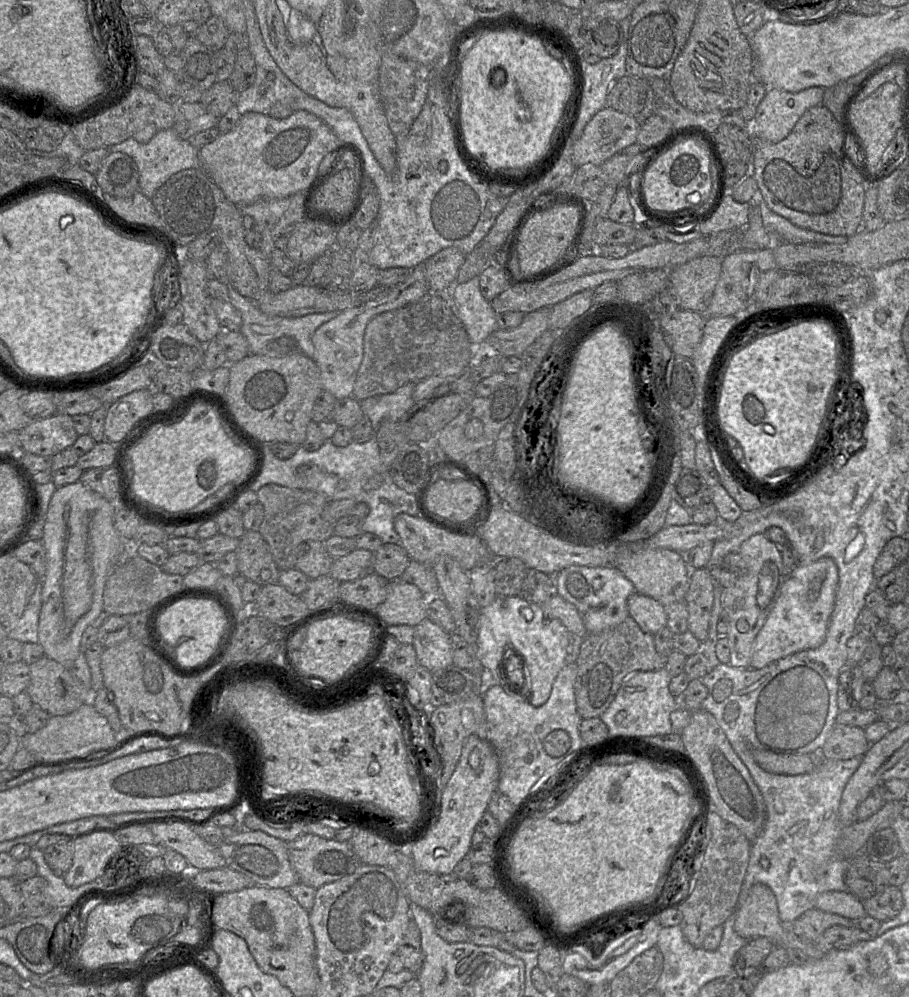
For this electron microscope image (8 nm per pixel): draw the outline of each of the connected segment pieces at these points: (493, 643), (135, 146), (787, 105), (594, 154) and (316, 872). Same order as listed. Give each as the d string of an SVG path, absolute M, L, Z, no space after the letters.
M520 595L509 597L496 597L488 606L480 609L480 617L477 632L477 666L480 668L481 680L487 685L501 685L507 692L515 690L515 687L508 686L507 677L509 666L518 666L521 675L518 679L527 685L531 705L542 706L549 698L552 685L566 664L567 647L570 643L570 633L559 619L545 616L541 605L527 601Z
M173 128L157 131L152 139L145 144L139 143L131 137L122 143L110 146L109 152L122 152L134 160L139 175L138 190L149 199L152 199L155 192L173 174L186 169L201 168L199 149L188 140L178 137Z
M809 87L796 93L767 89L752 119L752 133L770 143L783 140L806 110L821 105L824 89Z
M604 107L587 123L582 136L572 145L574 165L603 164L625 147L636 143L639 129L637 117Z
M314 834L300 835L287 842L290 863L296 872L299 882L315 889L352 874L360 861L348 842L325 839Z

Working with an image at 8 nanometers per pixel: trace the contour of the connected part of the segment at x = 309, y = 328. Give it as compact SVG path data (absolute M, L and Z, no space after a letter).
M229 282L228 294L231 303L240 312L242 317L242 325L240 332L246 337L249 344L250 354L263 354L264 348L273 340L284 337L293 338L298 344L298 349L306 356L314 360L314 346L312 343L312 336L315 330L323 323L333 319L340 311L331 311L324 313L312 313L299 317L282 317L268 315L260 310L255 301L252 301L242 296Z

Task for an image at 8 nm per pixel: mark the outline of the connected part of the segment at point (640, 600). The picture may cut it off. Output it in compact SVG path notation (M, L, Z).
M633 593L627 600L629 616L645 633L654 635L667 626L667 613L665 606L657 600Z

